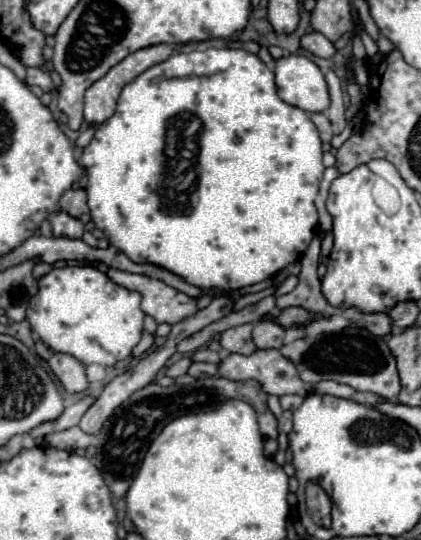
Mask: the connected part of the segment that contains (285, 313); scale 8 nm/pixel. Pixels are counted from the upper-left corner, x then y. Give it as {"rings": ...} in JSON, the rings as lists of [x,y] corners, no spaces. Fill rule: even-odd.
{"rings":[[[286,308],[286,310],[282,310],[282,316],[276,318],[276,322],[278,322],[280,326],[288,328],[288,326],[292,326],[292,324],[296,324],[296,326],[306,324],[306,322],[310,322],[312,318],[316,318],[316,314],[308,314],[308,312],[304,312],[302,308]]]}

